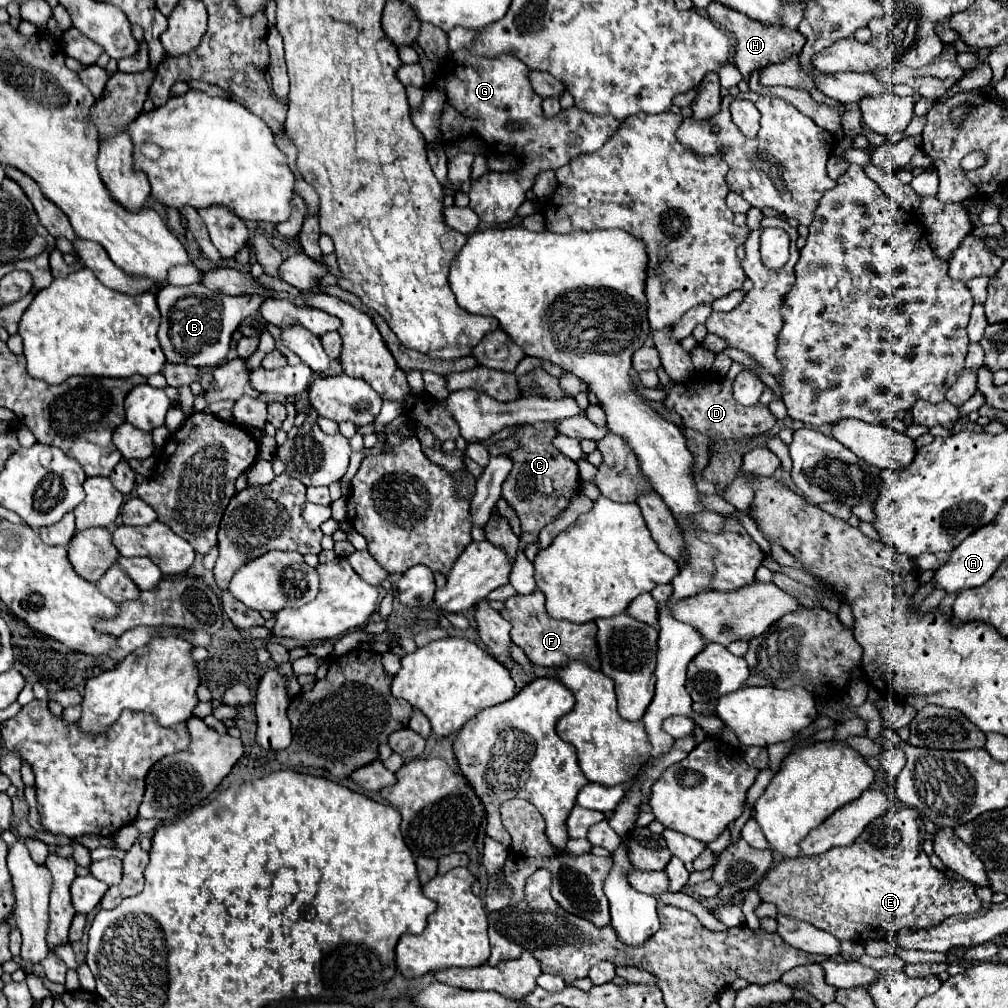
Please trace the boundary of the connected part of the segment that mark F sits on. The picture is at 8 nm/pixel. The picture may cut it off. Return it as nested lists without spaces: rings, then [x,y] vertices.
[[[534,591],[530,595],[516,595],[506,601],[506,609],[502,611],[502,617],[512,623],[510,639],[524,649],[526,657],[534,665],[544,665],[544,667],[562,667],[570,661],[584,661],[592,669],[600,669],[600,659],[598,659],[598,645],[596,645],[596,623],[570,623],[570,621],[556,621],[552,619],[546,609],[544,609],[544,595],[540,591]]]

